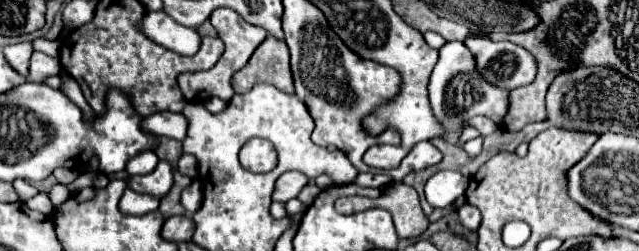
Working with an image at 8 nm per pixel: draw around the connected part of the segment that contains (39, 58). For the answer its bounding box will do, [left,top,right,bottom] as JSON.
[29,51,61,83]

